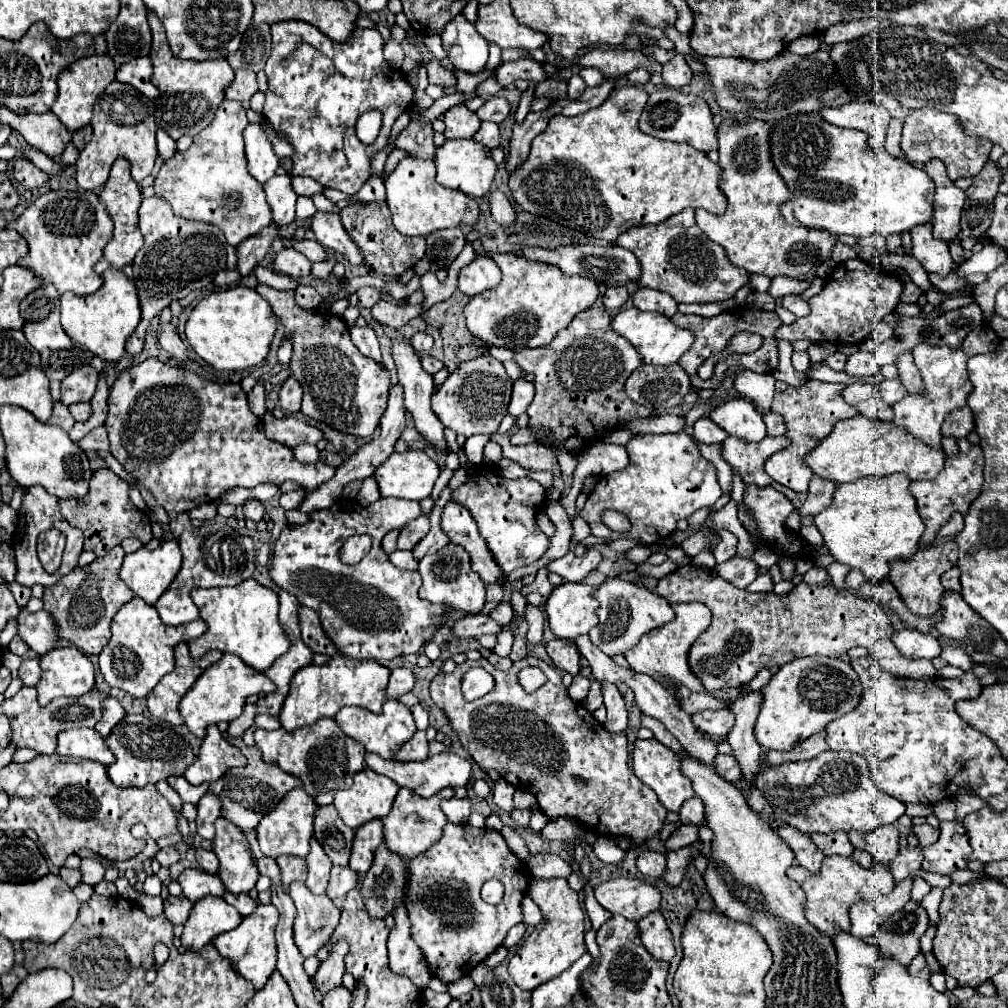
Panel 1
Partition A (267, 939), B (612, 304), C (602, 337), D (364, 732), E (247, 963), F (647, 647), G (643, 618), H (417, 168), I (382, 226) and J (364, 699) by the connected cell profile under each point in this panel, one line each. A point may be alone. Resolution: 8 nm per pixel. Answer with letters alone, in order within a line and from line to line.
A E
B
C
D
F
G
H
I
J

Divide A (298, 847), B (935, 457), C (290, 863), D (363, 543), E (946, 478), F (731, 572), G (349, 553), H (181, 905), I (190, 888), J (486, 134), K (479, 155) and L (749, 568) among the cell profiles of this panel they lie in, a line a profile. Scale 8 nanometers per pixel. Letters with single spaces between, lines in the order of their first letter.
A
B
C
D G
E
F L
H
I
J
K

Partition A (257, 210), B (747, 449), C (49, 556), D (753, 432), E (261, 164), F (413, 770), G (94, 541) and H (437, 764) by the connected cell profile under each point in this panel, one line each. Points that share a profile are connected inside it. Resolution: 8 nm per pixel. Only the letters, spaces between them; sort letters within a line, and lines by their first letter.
A
B
C
D
E
F H
G

